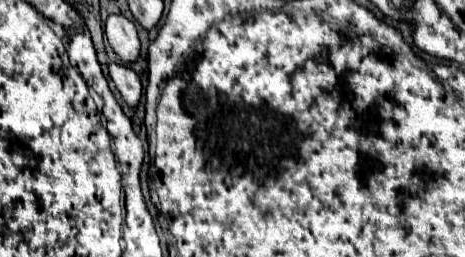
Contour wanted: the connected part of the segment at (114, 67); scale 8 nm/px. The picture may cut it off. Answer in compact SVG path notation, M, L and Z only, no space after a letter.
M109 64L109 76L115 82L117 90L121 92L121 98L131 108L135 108L141 100L141 94L143 94L143 86L141 86L139 76L131 68L125 68L121 64Z

